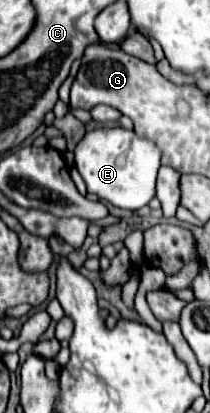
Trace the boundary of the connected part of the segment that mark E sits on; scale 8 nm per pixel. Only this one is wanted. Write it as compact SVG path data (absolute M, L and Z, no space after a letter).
M102 127L86 131L74 149L76 167L88 187L88 193L98 195L122 209L140 209L156 195L156 173L160 167L160 149L148 139L138 137L124 127Z

